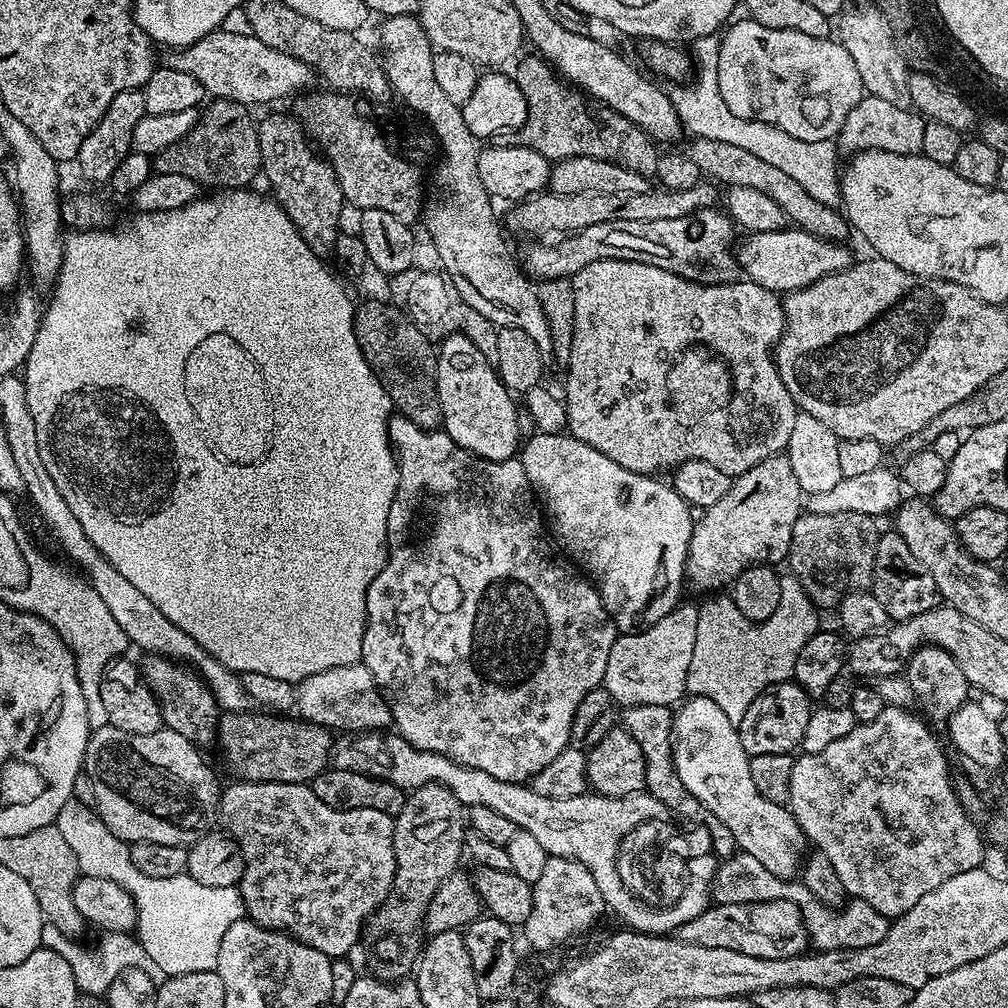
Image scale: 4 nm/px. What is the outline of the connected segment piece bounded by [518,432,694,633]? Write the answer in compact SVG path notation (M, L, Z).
M536 432L532 434L529 440L527 437L518 459L522 462L522 466L526 470L526 478L528 479L528 484L532 487L535 499L539 501L543 511L546 513L546 520L550 525L550 532L554 537L555 543L561 549L564 547L577 560L575 563L583 569L587 579L596 585L596 590L599 592L602 602L606 606L606 610L612 616L613 620L615 620L616 627L621 633L638 632L642 628L648 628L654 622L666 618L666 614L670 614L678 607L682 600L682 597L680 597L680 587L685 587L686 584L684 563L688 557L690 534L692 533L694 523L694 512L687 502L676 493L676 489L672 487L671 483L664 481L663 484L660 481L663 479L643 476L637 472L626 470L622 466L618 466L618 462L610 462L610 458L606 458L606 454L598 454L598 450L586 446L586 442L578 442L570 434L555 436L554 434L546 434L545 432Z

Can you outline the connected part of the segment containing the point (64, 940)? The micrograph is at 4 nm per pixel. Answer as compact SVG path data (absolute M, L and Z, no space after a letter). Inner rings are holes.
M45 923L40 943L43 947L54 950L54 954L62 954L62 958L66 958L74 974L77 989L89 996L103 997L110 982L114 982L114 978L118 978L118 974L122 974L122 970L127 968L146 970L146 974L150 974L150 978L157 986L166 978L162 966L158 966L158 962L154 962L154 958L146 954L146 950L135 935L126 932L106 932L99 938L101 940L97 942L96 948L87 948L86 945L79 944L81 942L79 939L66 935L53 924Z

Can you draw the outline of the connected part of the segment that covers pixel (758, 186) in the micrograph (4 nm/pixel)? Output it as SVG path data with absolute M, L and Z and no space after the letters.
M697 136L689 139L686 151L690 162L698 165L698 170L709 181L715 182L720 186L750 186L754 190L762 190L783 210L785 217L795 227L804 232L814 234L818 238L829 242L847 241L850 225L843 211L837 210L832 204L824 204L818 198L814 198L794 178L788 174L782 174L776 166L770 166L770 162L762 162L762 158L750 154L750 150L742 150L739 146L730 146L730 142L714 142L710 138Z

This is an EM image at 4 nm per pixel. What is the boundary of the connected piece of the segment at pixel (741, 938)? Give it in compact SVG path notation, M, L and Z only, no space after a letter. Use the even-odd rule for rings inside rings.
M759 900L749 904L713 903L698 918L690 918L678 929L679 939L698 946L718 946L718 950L738 950L738 954L750 954L750 958L790 958L799 956L809 947L808 932L798 906L789 900Z

